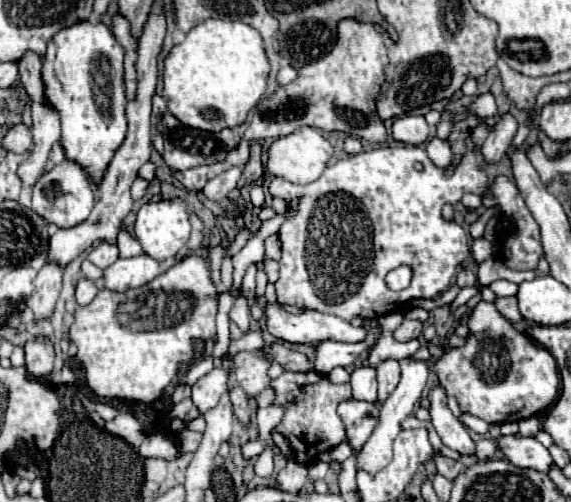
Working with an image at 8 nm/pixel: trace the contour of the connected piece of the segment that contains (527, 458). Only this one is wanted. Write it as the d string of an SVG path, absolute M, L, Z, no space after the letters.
M500 435L494 439L498 451L516 467L536 469L546 473L552 457L544 445L540 445L534 437L516 437L516 435Z

